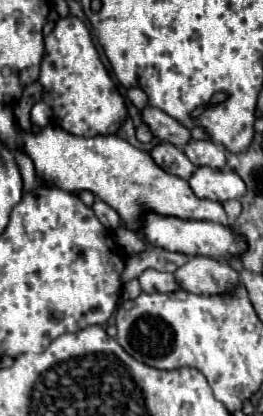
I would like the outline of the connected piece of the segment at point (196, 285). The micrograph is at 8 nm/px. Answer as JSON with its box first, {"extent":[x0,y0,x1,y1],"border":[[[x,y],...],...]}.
{"extent":[174,257,240,293],"border":[[[192,257],[186,265],[174,271],[180,289],[190,293],[222,293],[240,281],[238,273],[224,261],[212,257]]]}

